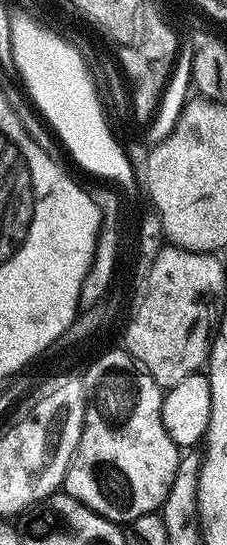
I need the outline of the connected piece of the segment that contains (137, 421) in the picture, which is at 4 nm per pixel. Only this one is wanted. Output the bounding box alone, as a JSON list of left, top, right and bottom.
[65,348,180,524]

